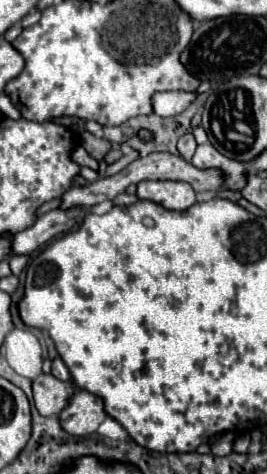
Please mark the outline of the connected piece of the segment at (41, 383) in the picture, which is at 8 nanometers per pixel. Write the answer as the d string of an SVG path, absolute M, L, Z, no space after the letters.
M40 374L32 380L34 406L42 416L58 416L72 396L70 382L62 382L52 374Z

